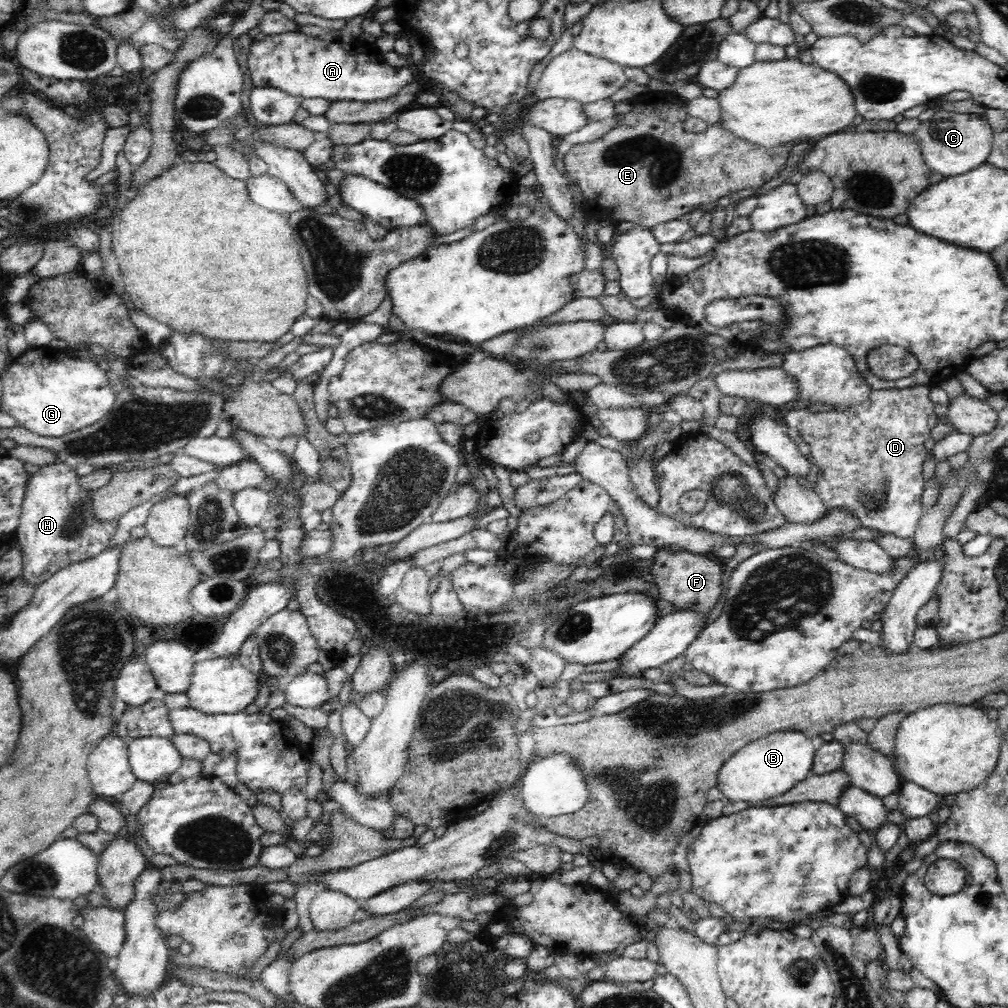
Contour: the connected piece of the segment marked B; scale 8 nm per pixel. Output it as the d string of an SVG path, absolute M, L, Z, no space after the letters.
M778 730L760 735L740 747L723 763L718 772L717 787L727 801L756 806L760 802L780 797L810 774L814 754L821 738L810 738L796 730Z

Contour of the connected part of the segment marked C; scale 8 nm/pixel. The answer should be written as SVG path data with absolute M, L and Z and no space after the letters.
M928 104L928 109L918 114L918 121L921 123L914 130L913 137L930 170L940 172L944 177L953 177L986 163L991 151L993 128L980 115L949 112Z

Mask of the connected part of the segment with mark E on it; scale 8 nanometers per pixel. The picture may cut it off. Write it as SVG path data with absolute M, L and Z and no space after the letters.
M660 96L646 102L646 104L634 104L632 110L628 114L620 116L620 122L614 128L611 128L604 136L598 137L590 142L575 143L574 146L562 157L567 174L575 180L580 190L585 194L585 200L583 201L580 210L591 221L599 219L607 219L610 216L615 218L612 225L616 226L620 222L627 220L635 222L636 225L640 225L644 228L652 229L661 222L670 222L680 218L685 218L694 209L698 208L701 204L717 201L722 196L732 195L738 190L743 188L754 188L763 185L768 182L777 173L780 173L784 169L784 164L788 162L788 156L790 156L790 150L796 146L802 140L792 140L790 142L784 142L778 146L760 146L758 143L750 142L749 139L740 138L737 135L730 134L729 130L719 121L708 125L704 132L694 134L690 133L684 128L684 120L687 118L687 113L682 110L682 102L680 97L670 96L670 104L666 100L662 100Z

